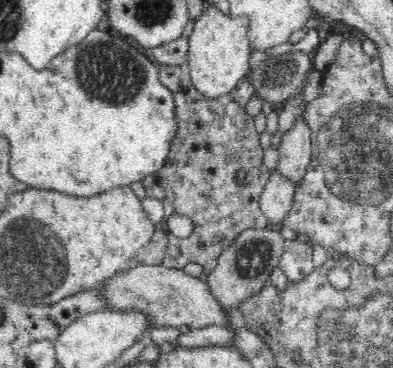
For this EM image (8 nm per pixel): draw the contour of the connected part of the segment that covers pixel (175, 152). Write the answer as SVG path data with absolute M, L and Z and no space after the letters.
M161 63L159 74L162 83L174 92L180 133L163 168L145 177L142 184L146 188L147 197L161 201L164 212L160 221L162 224L173 214L181 214L193 220L193 232L187 238L179 238L169 233L168 229L163 229L168 237L168 246L162 264L167 268L183 269L189 262L195 262L200 264L202 272L208 275L218 263L220 252L235 240L239 232L245 228L263 228L270 221L259 204L269 168L264 163L264 150L259 143L257 116L245 110L245 102L255 94L255 90L252 83L243 80L221 96L203 96L202 92L191 85L188 63Z

